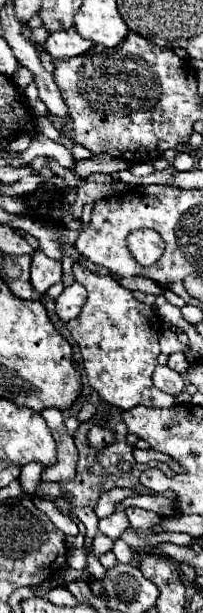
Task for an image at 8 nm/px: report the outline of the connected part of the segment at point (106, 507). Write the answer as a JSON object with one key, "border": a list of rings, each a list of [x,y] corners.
{"border":[[[111,489],[111,491],[107,491],[105,495],[99,497],[99,503],[95,507],[95,513],[97,513],[99,519],[103,519],[103,517],[107,517],[107,515],[113,513],[115,503],[123,501],[125,497],[137,497],[137,495],[139,493],[135,493],[133,489]]]}

